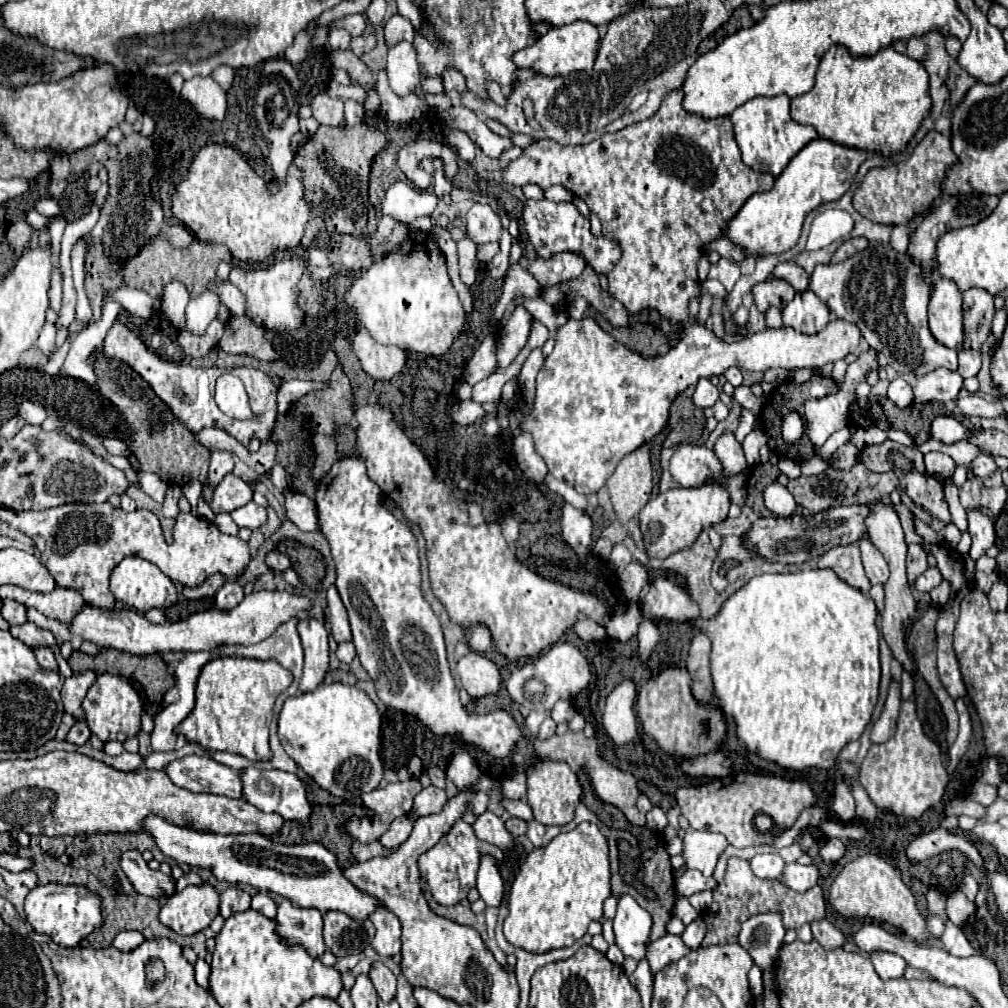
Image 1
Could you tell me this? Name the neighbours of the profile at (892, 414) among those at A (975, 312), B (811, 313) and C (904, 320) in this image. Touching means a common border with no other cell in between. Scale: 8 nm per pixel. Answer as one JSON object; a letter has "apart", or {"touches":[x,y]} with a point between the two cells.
{"A":"apart","B":"apart","C":"apart"}

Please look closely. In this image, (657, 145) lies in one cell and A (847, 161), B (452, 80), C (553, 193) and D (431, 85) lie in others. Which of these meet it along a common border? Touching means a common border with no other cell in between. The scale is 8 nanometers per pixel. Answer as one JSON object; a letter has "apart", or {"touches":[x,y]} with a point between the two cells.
{"A":{"touches":[744,203]},"B":"apart","C":{"touches":[562,187]},"D":"apart"}

